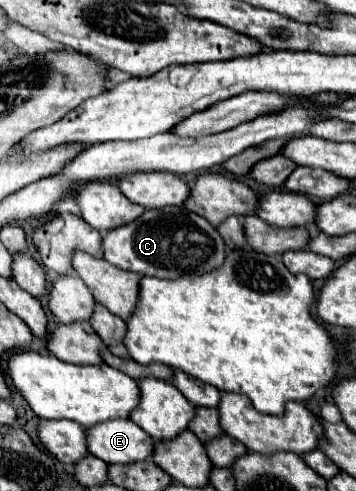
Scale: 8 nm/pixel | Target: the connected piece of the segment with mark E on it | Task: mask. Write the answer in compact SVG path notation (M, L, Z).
M107 420L97 428L85 430L89 454L107 464L129 464L147 460L153 454L153 438L131 420Z

